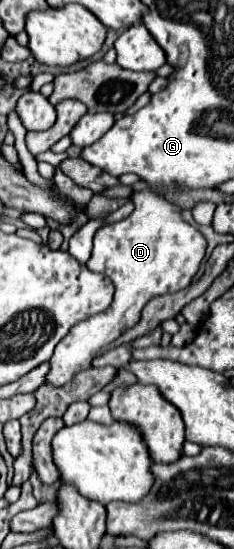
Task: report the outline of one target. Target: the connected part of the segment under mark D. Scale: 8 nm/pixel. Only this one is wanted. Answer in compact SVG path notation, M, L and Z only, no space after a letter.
M142 190L136 192L134 212L114 224L102 226L94 234L94 250L86 266L94 272L106 274L114 284L114 300L108 310L78 322L56 346L54 356L50 358L50 374L46 382L52 386L64 386L72 380L74 374L86 370L92 364L96 352L124 334L128 328L136 326L140 312L150 298L156 294L172 294L184 290L192 284L192 278L200 270L202 258L206 252L206 238L198 228L188 224L182 218L182 208L168 202L164 196Z

